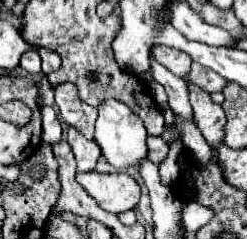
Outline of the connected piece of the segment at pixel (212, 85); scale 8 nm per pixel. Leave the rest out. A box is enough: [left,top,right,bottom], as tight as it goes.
[186,62,226,92]

